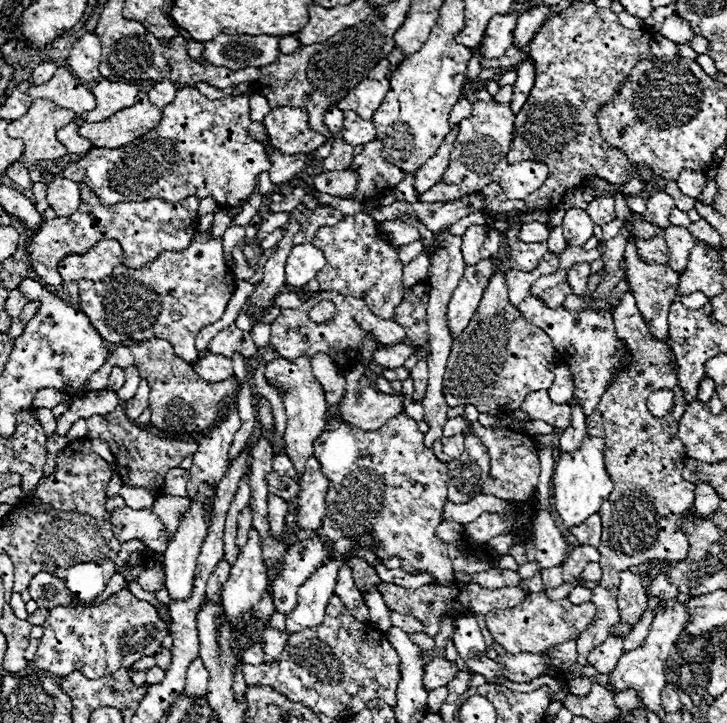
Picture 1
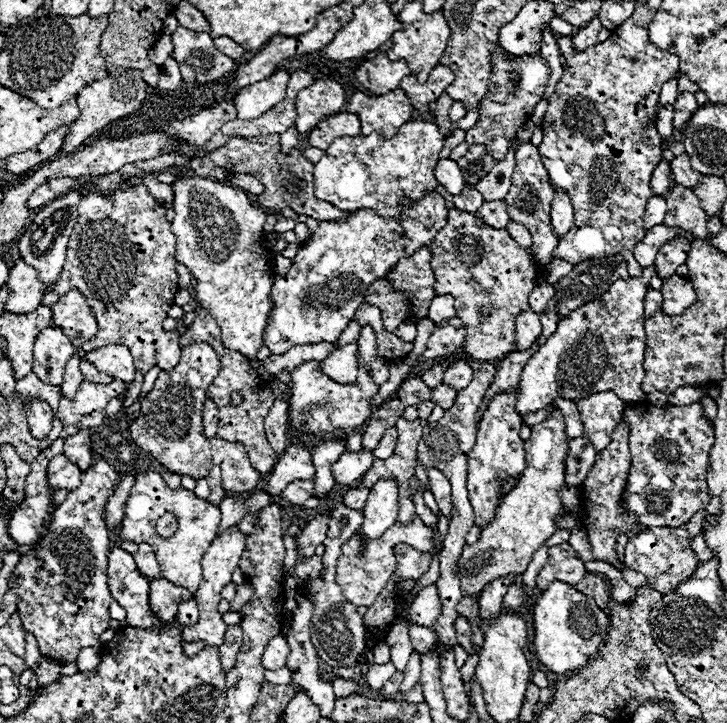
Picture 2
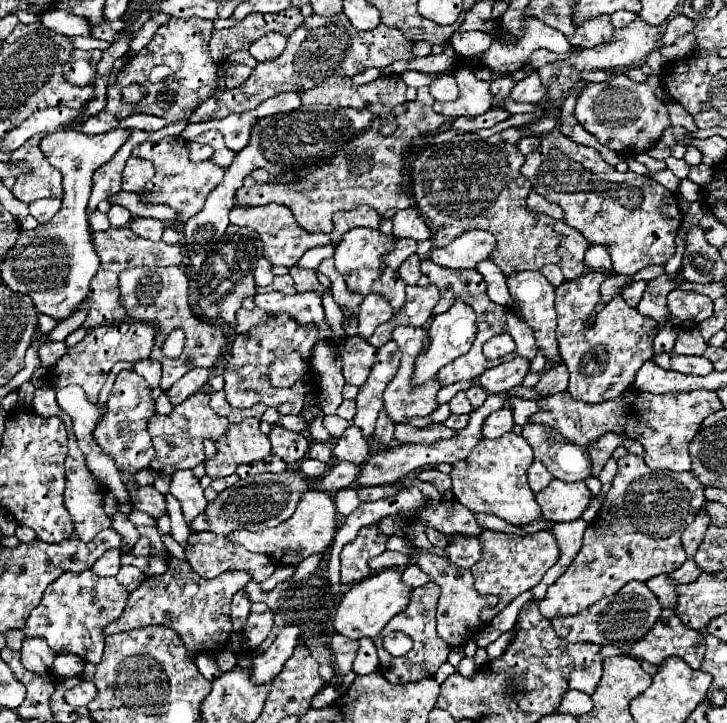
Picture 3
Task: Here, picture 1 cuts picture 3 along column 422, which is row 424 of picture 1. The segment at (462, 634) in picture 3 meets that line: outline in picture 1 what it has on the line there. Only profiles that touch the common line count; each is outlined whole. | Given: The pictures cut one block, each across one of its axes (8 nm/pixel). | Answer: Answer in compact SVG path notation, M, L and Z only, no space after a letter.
M538 390L538 392L530 392L530 396L526 396L522 408L534 418L534 420L542 420L552 424L558 430L566 430L570 426L570 404L556 404L550 400L546 390Z

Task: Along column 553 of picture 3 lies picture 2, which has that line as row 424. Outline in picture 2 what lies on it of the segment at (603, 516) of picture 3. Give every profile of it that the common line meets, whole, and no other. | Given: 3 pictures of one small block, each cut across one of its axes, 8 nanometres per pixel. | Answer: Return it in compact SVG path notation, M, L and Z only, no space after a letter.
M600 392L598 396L590 396L586 400L576 400L586 438L594 444L594 448L604 450L610 444L610 436L616 424L622 420L624 404L614 392Z

